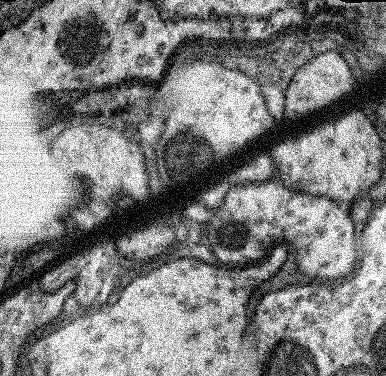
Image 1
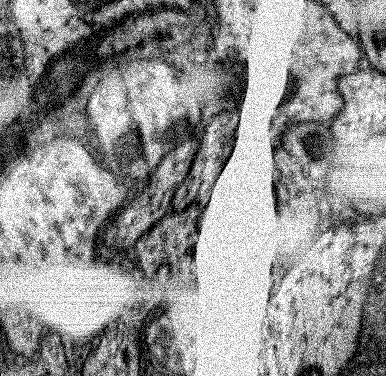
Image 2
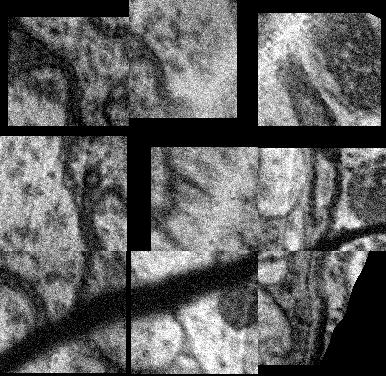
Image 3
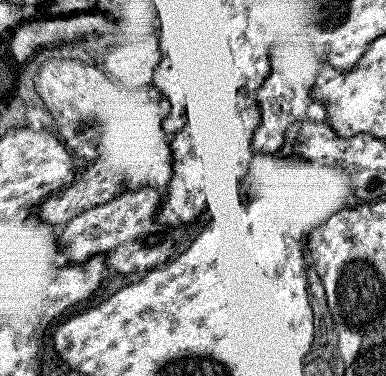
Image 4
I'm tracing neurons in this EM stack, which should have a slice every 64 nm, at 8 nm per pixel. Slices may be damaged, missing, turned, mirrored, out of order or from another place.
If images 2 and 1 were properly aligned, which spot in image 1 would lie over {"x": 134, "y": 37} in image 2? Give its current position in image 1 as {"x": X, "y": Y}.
{"x": 103, "y": 107}

